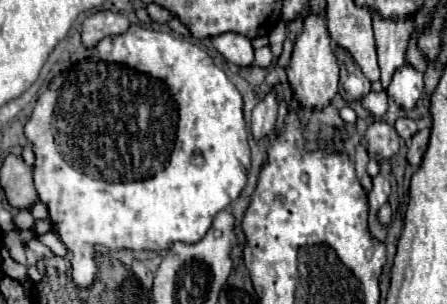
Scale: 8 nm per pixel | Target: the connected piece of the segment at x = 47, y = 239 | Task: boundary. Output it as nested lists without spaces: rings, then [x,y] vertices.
[[[47,232],[47,234],[41,234],[37,236],[45,246],[49,246],[57,256],[65,256],[67,254],[67,248],[63,246],[63,242],[55,236],[55,232]]]

